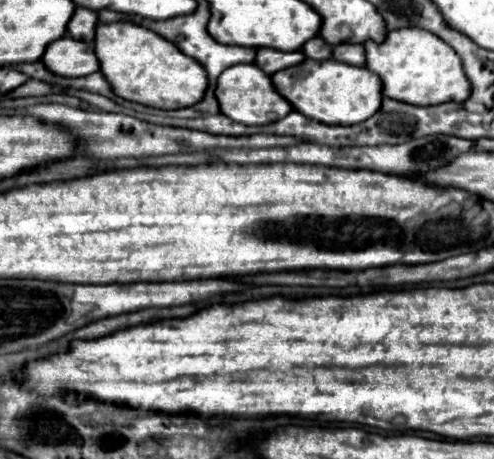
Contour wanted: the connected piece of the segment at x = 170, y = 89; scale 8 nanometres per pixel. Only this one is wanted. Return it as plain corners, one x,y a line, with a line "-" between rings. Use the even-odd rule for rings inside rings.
133,22
99,24
95,56
101,64
101,74
111,84
113,92
129,102
161,110
177,110
197,104
201,94
205,94
205,70
201,70
201,64
181,54
177,46
165,42
159,34

